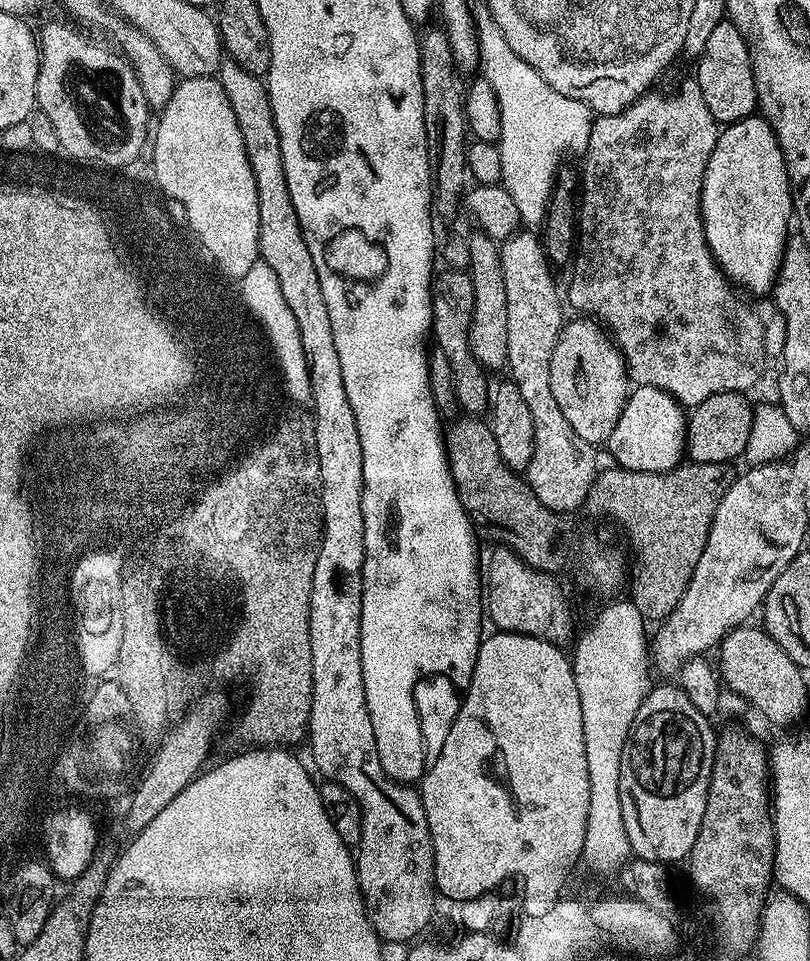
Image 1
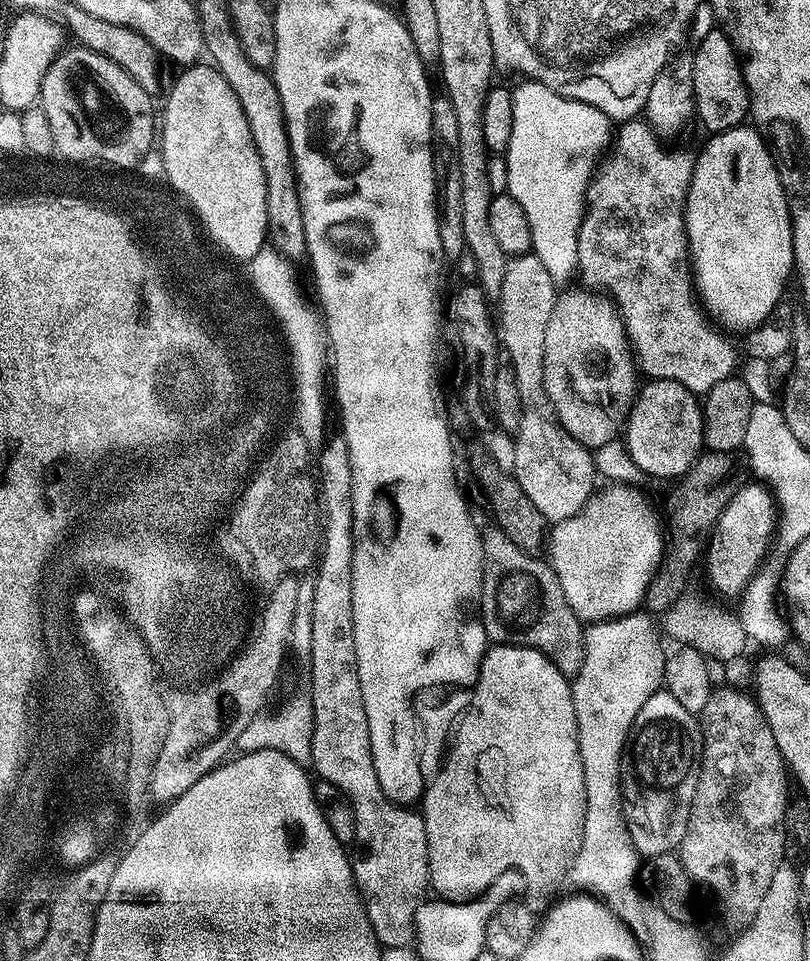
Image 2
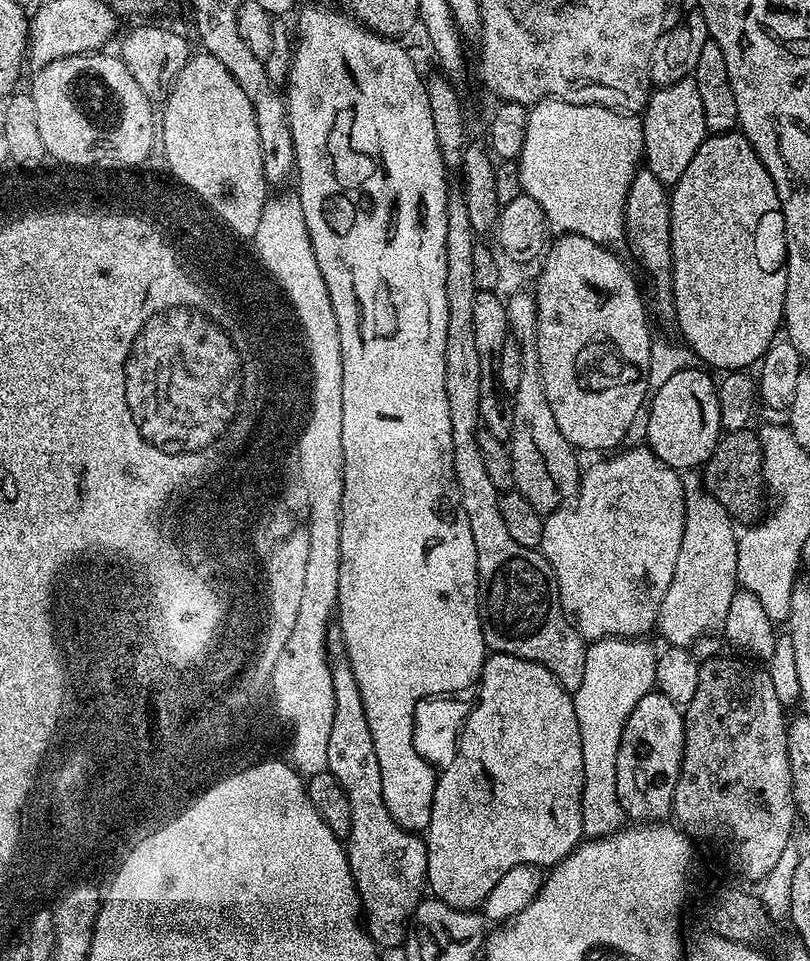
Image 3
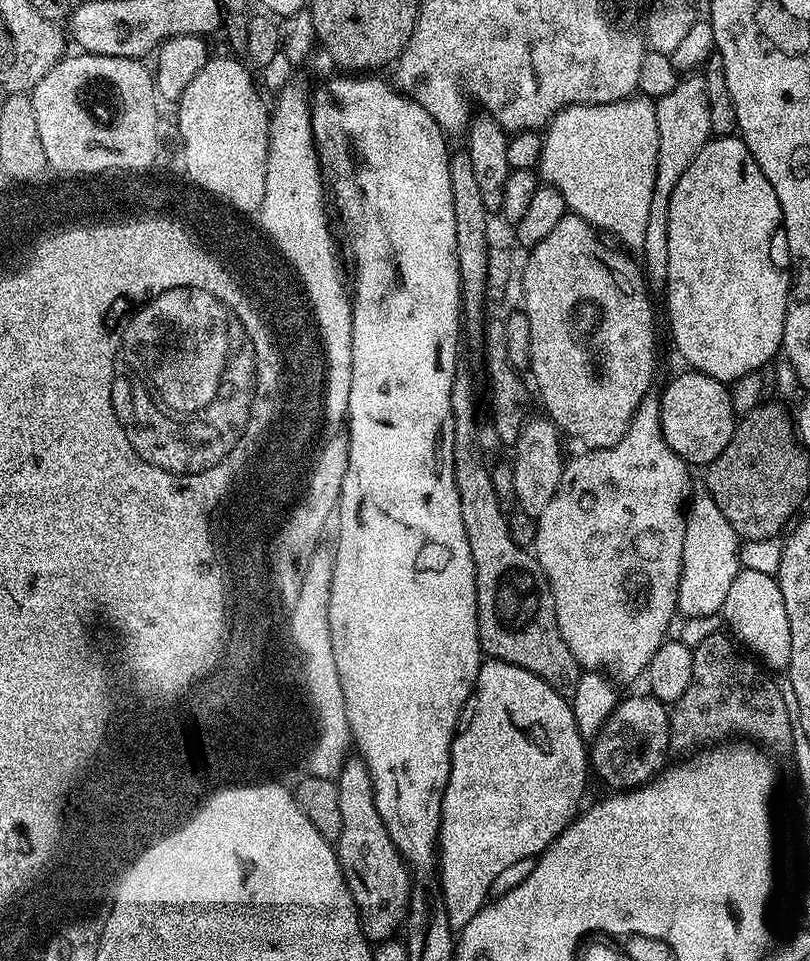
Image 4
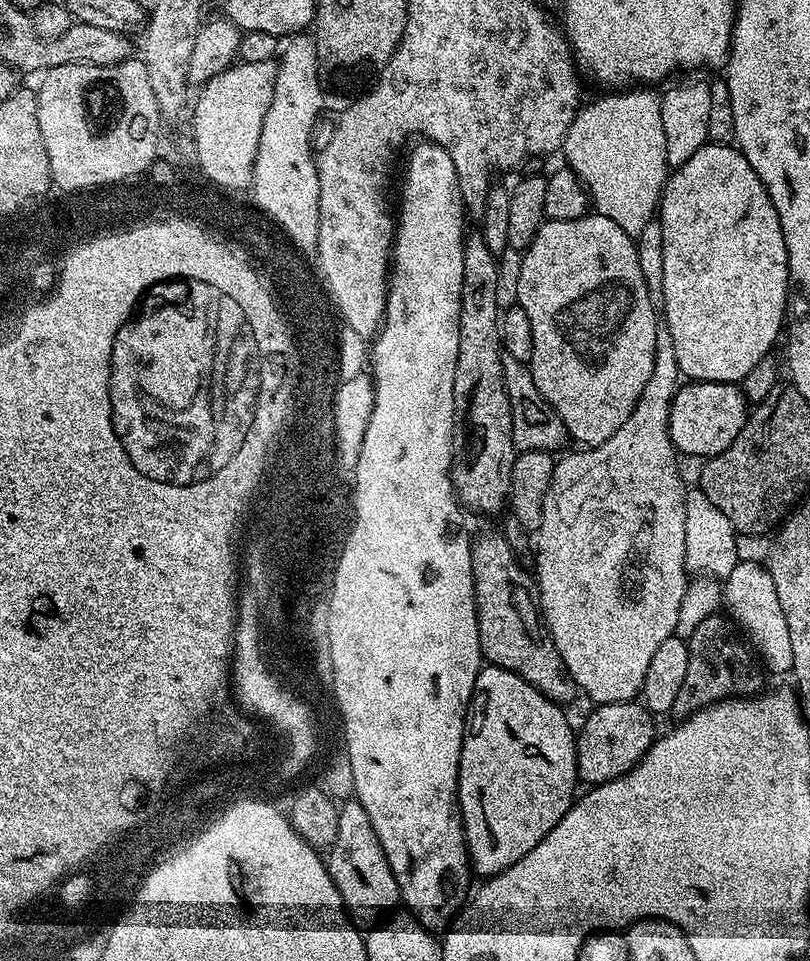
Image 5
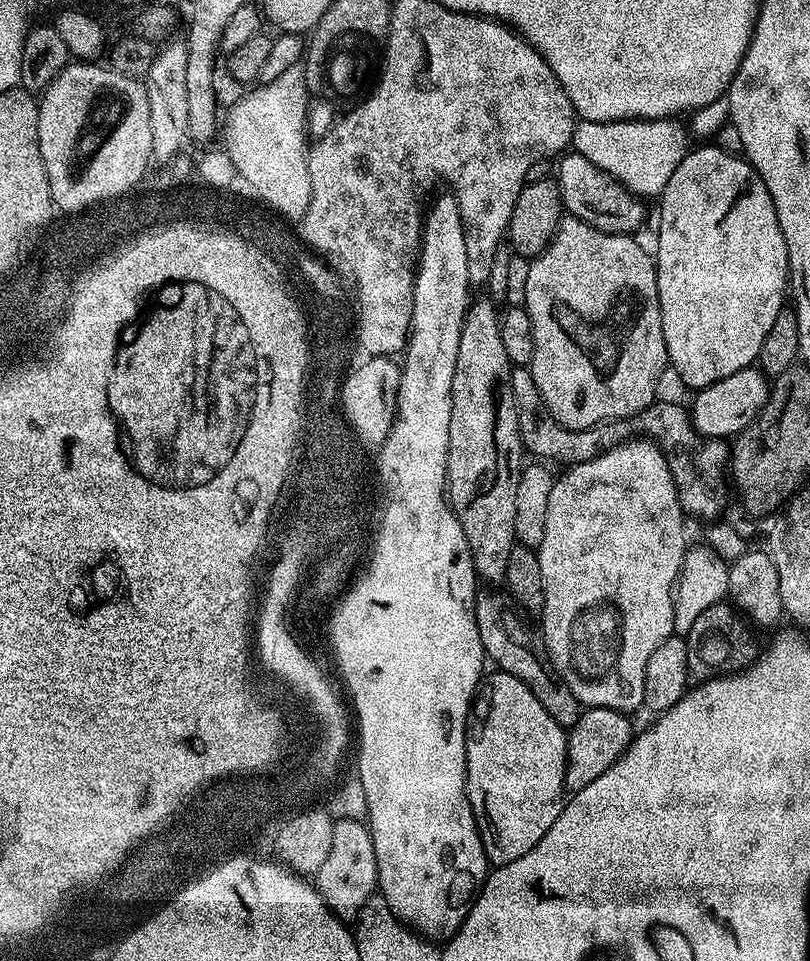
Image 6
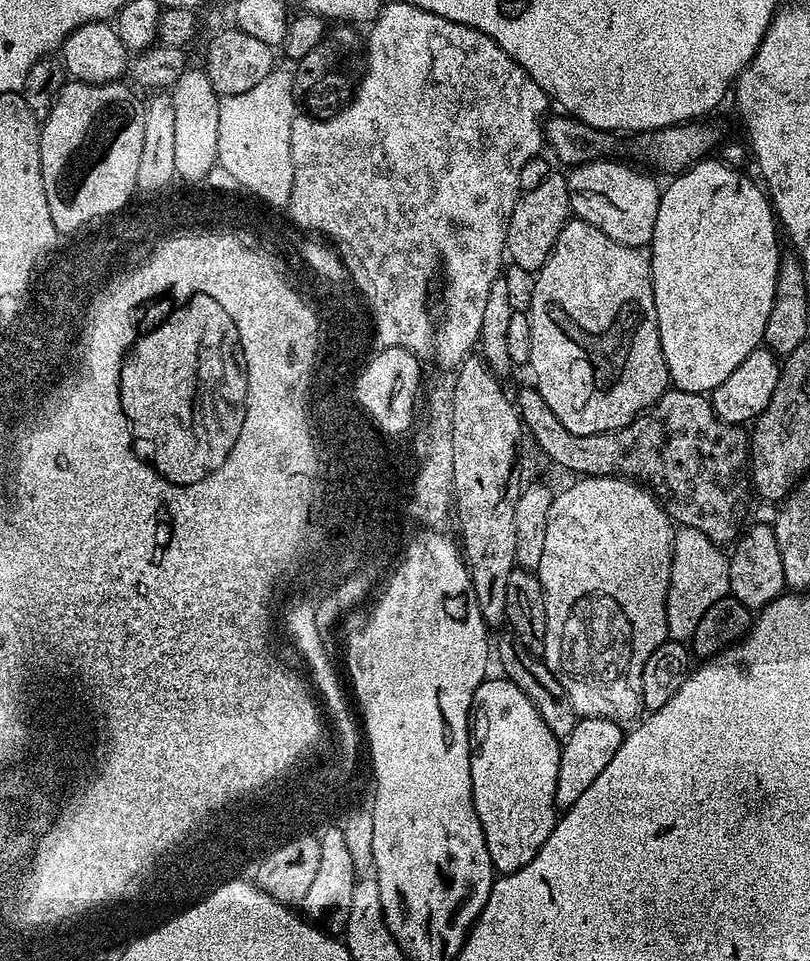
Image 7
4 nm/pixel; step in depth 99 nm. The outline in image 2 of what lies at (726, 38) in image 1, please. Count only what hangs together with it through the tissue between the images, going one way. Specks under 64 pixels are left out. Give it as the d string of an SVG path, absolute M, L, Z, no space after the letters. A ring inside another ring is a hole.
M712 27L708 35L701 40L695 41L694 47L696 49L693 50L692 55L690 55L690 61L692 64L693 70L693 97L696 100L696 111L695 111L695 119L699 122L702 127L705 128L705 133L715 134L717 132L725 132L726 130L730 130L731 128L741 127L749 119L750 113L748 111L748 87L744 85L744 75L740 73L740 57L736 55L736 48L730 42L730 38L726 35L724 31L722 31L719 27Z

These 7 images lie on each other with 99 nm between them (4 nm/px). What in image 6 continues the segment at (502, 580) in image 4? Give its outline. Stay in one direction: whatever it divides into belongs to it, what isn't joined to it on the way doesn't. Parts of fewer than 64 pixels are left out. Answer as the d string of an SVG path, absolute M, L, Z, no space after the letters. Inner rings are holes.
M488 590L481 591L476 597L476 625L480 641L484 647L485 657L492 660L497 669L501 672L508 672L518 682L522 682L542 702L542 707L546 709L546 714L554 718L563 728L570 729L574 722L578 722L582 711L582 705L578 698L566 686L566 682L558 673L556 667L548 659L548 653L544 651L541 641L532 633L532 628L523 620L521 609L503 591Z

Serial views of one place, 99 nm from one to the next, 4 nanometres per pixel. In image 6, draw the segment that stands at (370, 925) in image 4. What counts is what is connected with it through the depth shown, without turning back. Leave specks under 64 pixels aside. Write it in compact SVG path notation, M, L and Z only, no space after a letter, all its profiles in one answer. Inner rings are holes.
M339 820L333 823L334 836L330 838L330 852L326 862L316 871L314 883L327 902L337 913L355 913L373 899L378 885L378 866L374 858L374 842L367 823L359 820Z

